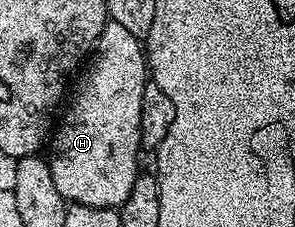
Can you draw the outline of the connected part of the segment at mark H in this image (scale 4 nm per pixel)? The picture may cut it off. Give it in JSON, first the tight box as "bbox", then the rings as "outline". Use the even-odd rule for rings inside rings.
{"bbox":[50,19,150,209],"outline":[[[109,19],[102,35],[96,40],[91,61],[92,66],[83,70],[84,78],[72,102],[71,97],[67,102],[68,110],[67,105],[63,110],[64,118],[62,113],[55,126],[50,141],[50,164],[54,185],[65,202],[116,209],[130,195],[130,187],[134,187],[142,169],[142,91],[150,81],[146,49],[141,38],[130,35],[126,27]]]}

